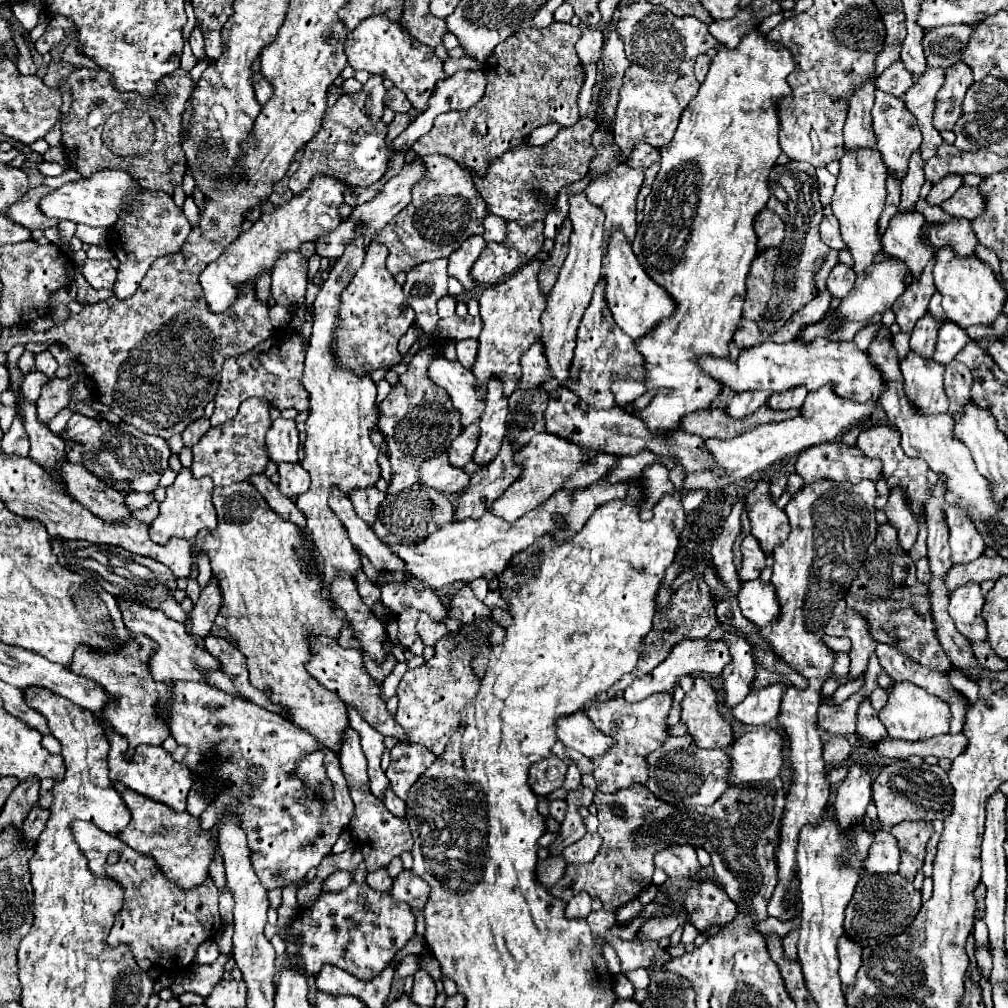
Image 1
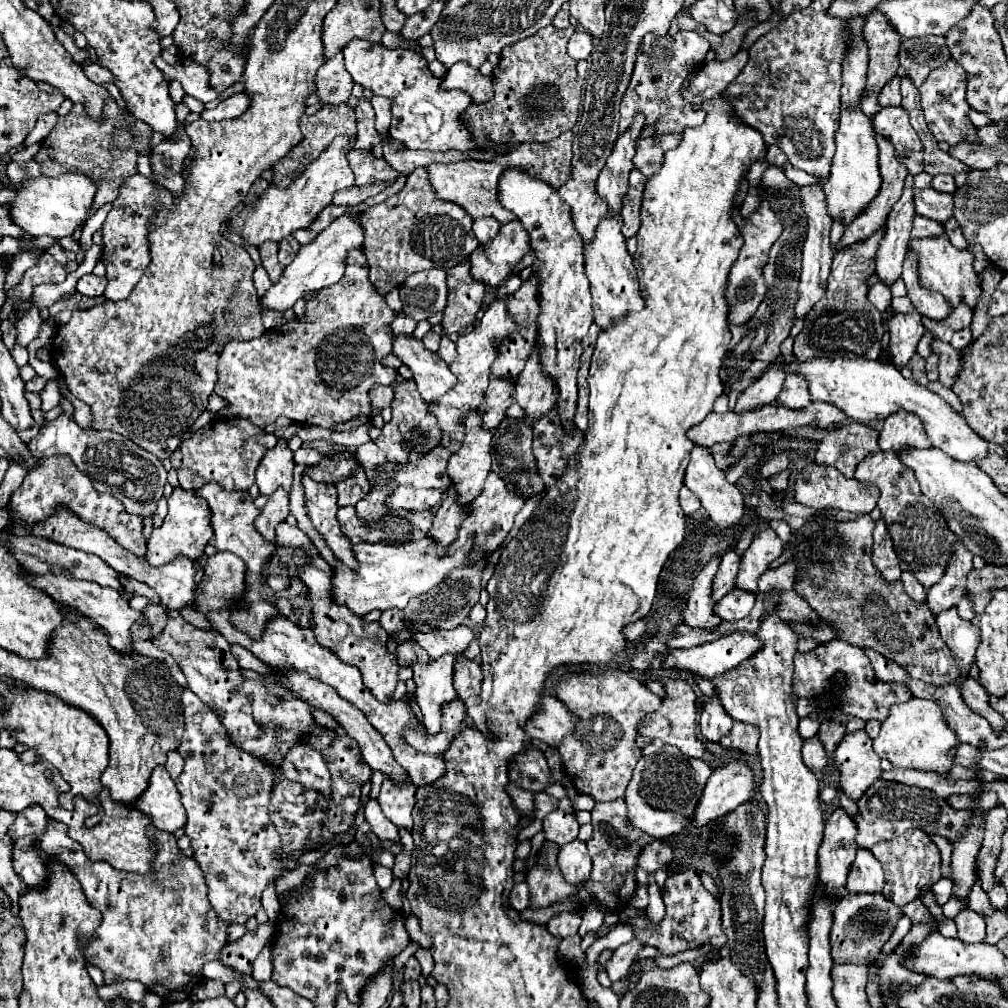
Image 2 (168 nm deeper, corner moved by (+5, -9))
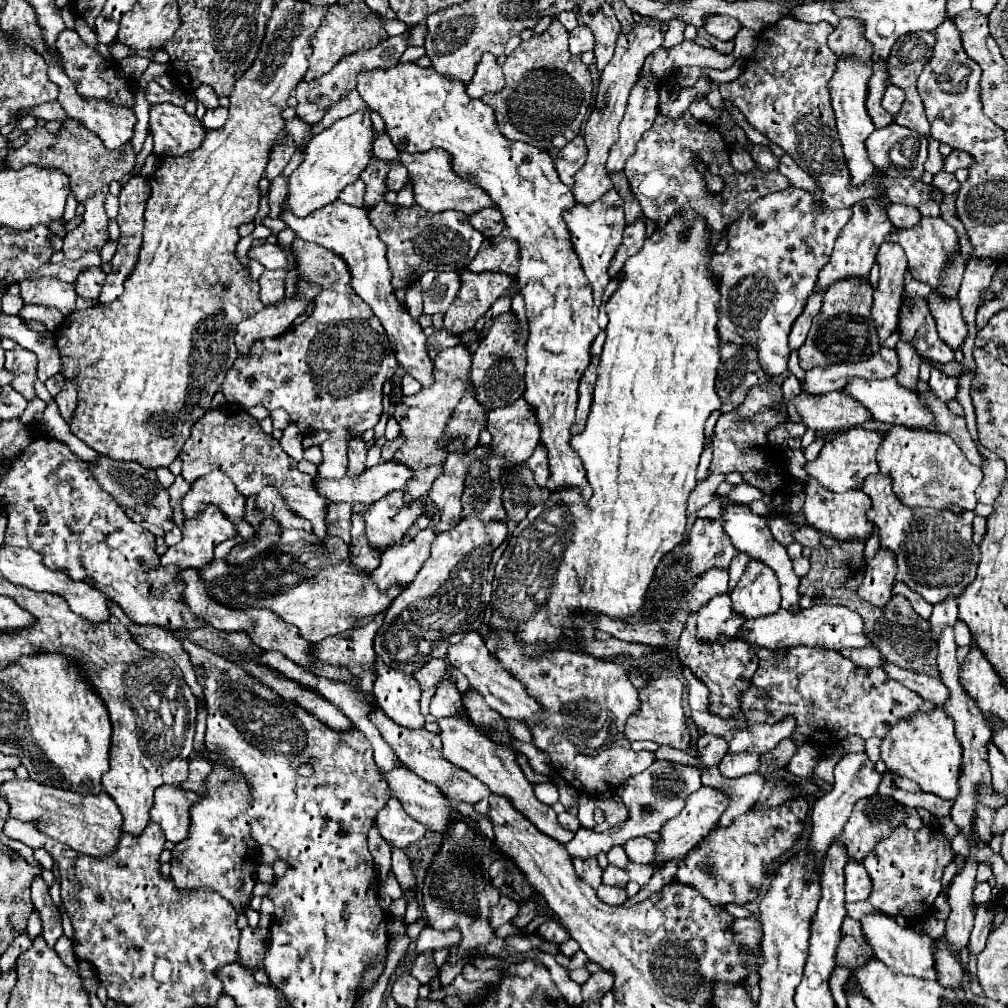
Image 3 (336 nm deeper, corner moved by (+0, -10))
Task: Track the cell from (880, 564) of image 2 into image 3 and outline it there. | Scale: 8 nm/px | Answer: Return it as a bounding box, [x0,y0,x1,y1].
[859,548,895,606]

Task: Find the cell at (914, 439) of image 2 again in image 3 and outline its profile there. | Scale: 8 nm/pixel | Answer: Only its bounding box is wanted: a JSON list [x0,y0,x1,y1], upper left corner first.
[877,426,983,510]

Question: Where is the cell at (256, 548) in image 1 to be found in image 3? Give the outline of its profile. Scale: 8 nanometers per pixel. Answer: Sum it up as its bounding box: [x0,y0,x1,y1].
[181,470,255,536]

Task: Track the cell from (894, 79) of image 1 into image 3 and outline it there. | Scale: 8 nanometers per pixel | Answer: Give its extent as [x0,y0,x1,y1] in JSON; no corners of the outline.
[881,86,905,114]

